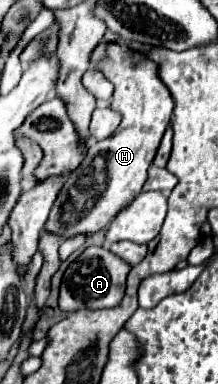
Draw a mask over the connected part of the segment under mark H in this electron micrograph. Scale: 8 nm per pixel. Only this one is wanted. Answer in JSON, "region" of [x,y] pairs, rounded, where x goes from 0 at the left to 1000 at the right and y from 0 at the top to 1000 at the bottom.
{"region":[[[468,109],[422,141],[422,167],[523,219],[514,281],[560,297],[560,318],[505,359],[431,370],[404,385],[385,422],[275,490],[202,599],[275,615],[284,625],[358,609],[422,615],[486,594],[578,536],[596,536],[679,464],[679,432],[716,406],[798,281],[780,240],[743,224],[743,214],[725,214],[706,161],[670,161],[651,141],[560,115]]]}

